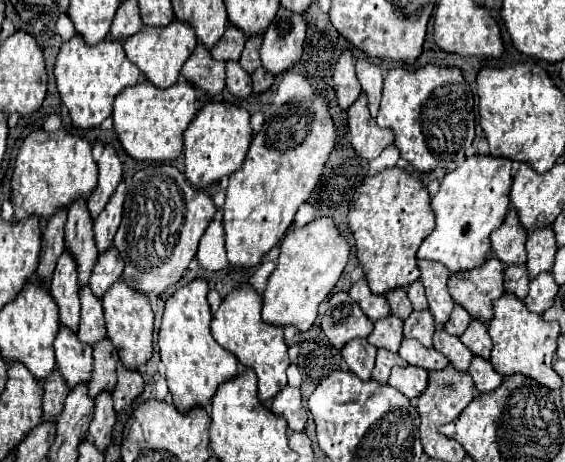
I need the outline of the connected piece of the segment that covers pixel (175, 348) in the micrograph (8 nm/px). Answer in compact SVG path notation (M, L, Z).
M193 279L165 301L157 343L161 363L165 365L167 385L179 411L189 411L195 405L207 405L217 387L223 381L235 377L239 371L239 361L235 359L235 355L219 347L211 335L211 307L207 303L207 293L207 281Z

